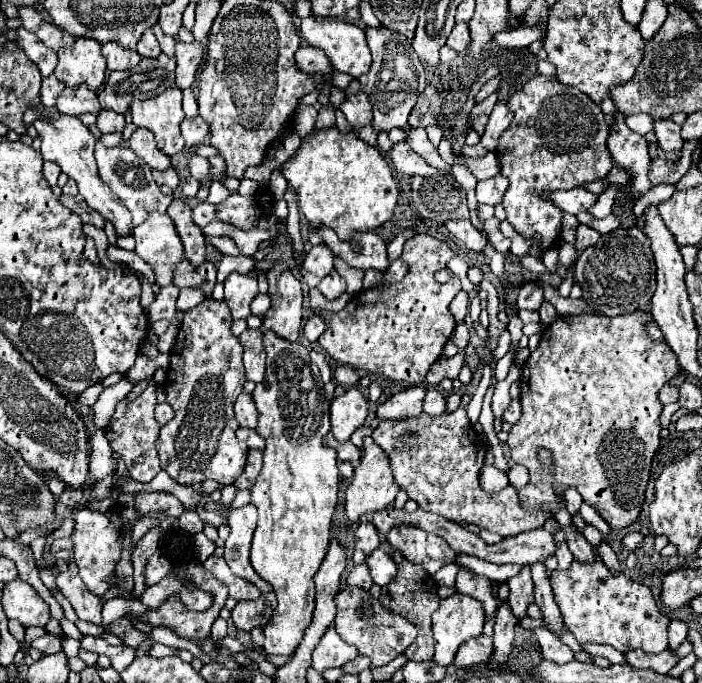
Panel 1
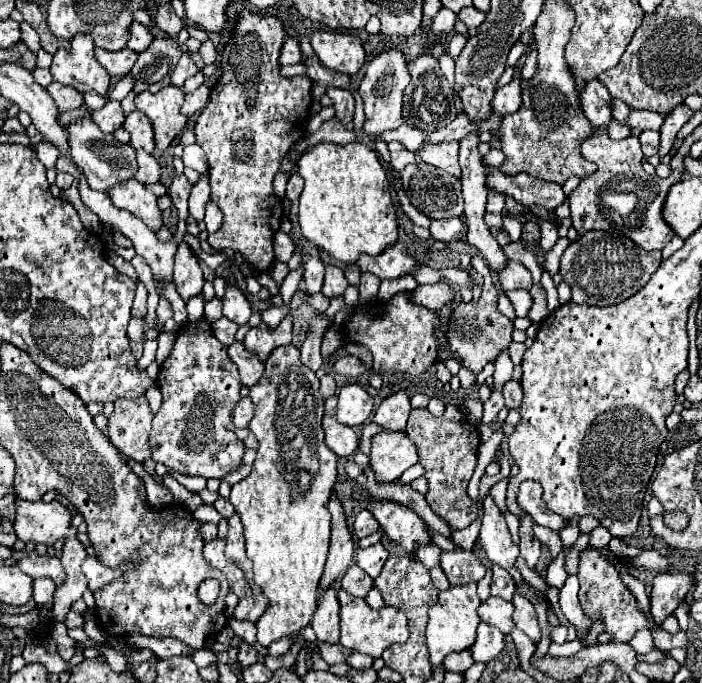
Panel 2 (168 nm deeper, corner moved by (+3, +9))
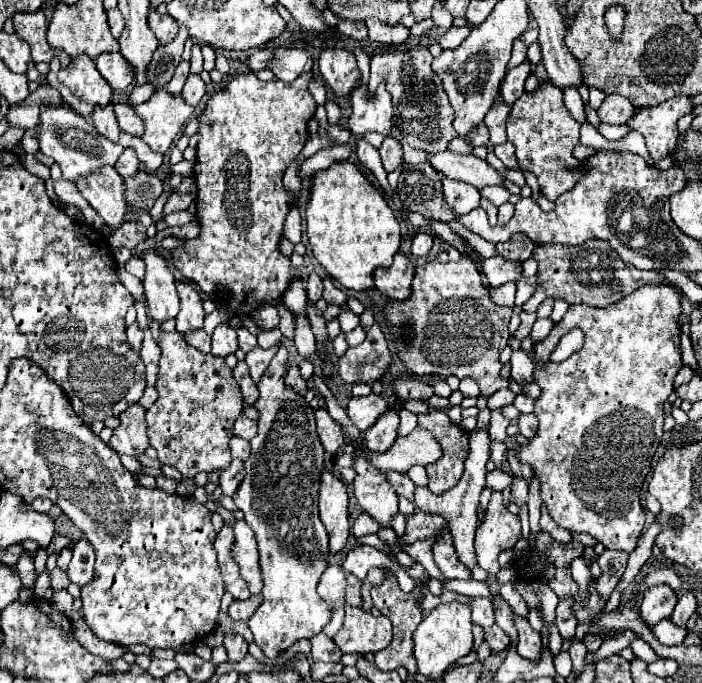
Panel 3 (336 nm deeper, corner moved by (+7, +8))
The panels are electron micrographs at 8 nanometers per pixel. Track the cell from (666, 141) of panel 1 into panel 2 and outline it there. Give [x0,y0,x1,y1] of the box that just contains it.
[628,111,664,131]

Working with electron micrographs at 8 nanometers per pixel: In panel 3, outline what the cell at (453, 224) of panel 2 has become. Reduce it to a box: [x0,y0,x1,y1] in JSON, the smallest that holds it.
[412,232,432,256]

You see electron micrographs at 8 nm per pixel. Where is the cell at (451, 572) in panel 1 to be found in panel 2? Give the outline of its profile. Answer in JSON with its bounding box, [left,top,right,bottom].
[416,543,440,569]

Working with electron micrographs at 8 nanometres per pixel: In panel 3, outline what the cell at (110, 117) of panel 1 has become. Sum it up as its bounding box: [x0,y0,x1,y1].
[92,106,120,142]

